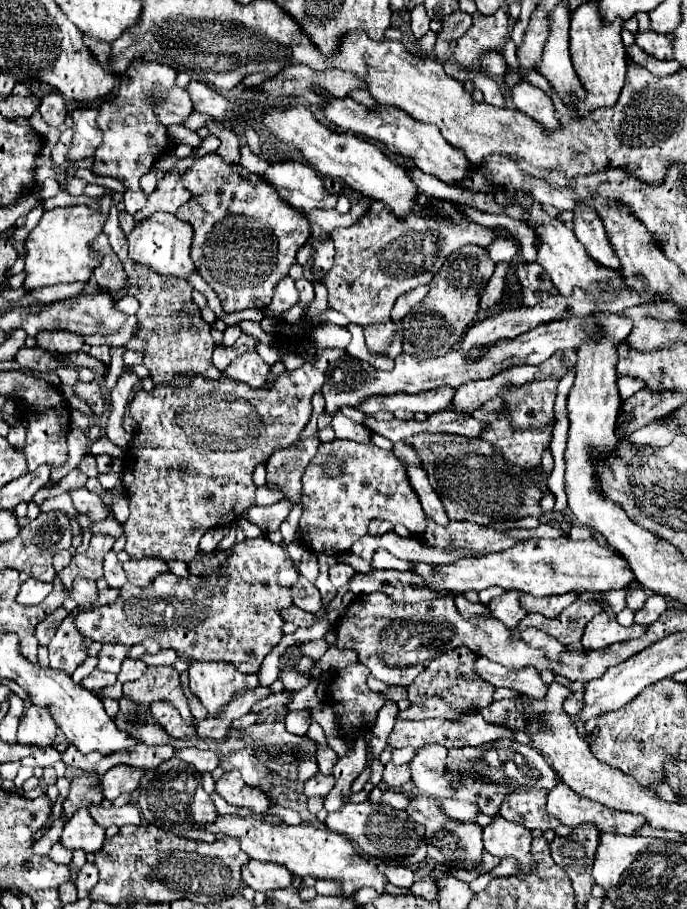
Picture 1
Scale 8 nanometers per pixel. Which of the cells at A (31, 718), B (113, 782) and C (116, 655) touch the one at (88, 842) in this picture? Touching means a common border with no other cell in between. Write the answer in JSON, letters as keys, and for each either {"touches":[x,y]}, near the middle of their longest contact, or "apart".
{"A":"apart","B":"apart","C":"apart"}

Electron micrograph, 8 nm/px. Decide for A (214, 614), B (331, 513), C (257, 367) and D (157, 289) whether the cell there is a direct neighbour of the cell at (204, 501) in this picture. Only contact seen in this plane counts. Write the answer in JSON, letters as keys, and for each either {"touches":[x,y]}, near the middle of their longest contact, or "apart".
{"A":{"touches":[193,558]},"B":"apart","C":{"touches":[241,382]},"D":{"touches":[205,378]}}

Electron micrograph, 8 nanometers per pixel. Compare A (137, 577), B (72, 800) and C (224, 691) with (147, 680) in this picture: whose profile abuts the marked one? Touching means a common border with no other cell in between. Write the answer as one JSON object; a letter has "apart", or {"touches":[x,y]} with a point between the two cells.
{"A":"apart","B":"apart","C":{"touches":[177,670]}}

